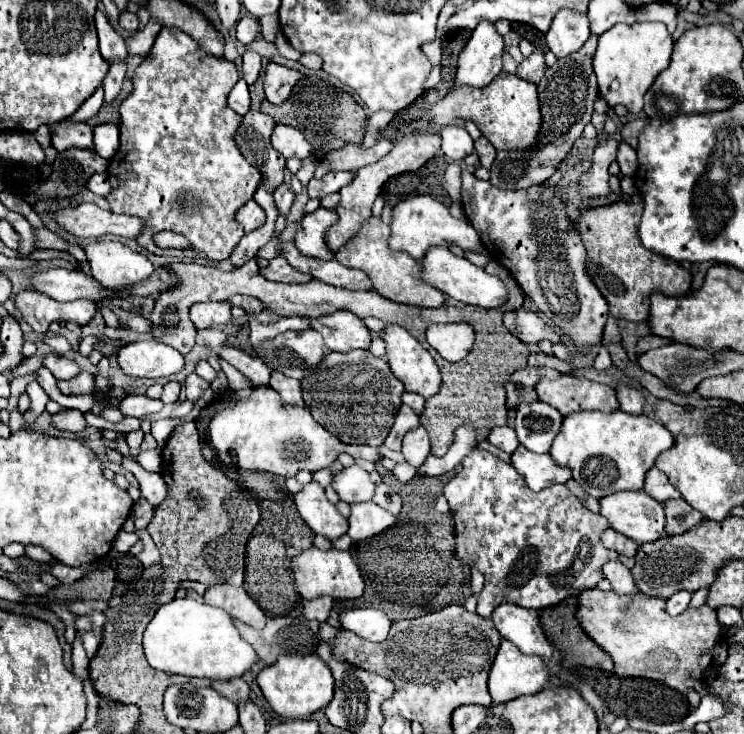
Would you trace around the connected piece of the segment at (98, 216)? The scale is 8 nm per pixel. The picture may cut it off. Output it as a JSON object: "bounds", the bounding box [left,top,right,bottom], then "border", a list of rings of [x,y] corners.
{"bounds":[53,204,143,238],"border":[[[79,204],[77,208],[69,206],[63,210],[57,210],[53,214],[53,220],[65,232],[79,238],[99,238],[105,234],[137,238],[143,228],[143,222],[137,220],[135,216],[113,214],[95,204]]]}

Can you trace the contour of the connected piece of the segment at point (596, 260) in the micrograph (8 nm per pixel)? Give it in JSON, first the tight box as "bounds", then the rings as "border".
{"bounds":[573,194,691,322],"border":[[[633,194],[629,202],[619,200],[609,206],[581,210],[573,222],[573,228],[581,236],[587,250],[587,272],[607,300],[609,314],[633,322],[649,318],[651,292],[659,290],[667,296],[681,296],[691,290],[691,274],[681,264],[675,260],[665,260],[665,256],[657,256],[641,244],[637,236],[641,212],[643,200],[639,194]]]}

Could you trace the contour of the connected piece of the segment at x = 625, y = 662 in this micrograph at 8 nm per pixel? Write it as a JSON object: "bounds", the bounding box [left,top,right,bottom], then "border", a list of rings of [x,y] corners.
{"bounds":[577,590,721,692],"border":[[[583,590],[579,594],[577,620],[583,632],[613,658],[617,676],[659,680],[679,692],[705,682],[705,670],[713,662],[711,648],[721,638],[713,608],[703,604],[695,610],[687,608],[679,616],[669,616],[663,598],[649,598],[641,592],[621,596],[613,590]]]}

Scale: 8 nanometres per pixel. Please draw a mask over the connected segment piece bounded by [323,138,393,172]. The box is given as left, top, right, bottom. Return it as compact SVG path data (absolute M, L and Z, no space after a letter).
M381 138L375 146L363 150L361 146L355 146L355 144L347 144L345 148L341 150L335 150L331 152L323 162L329 164L331 170L359 170L367 164L373 164L377 160L381 160L385 154L389 154L393 148L393 142L387 140L387 138Z

